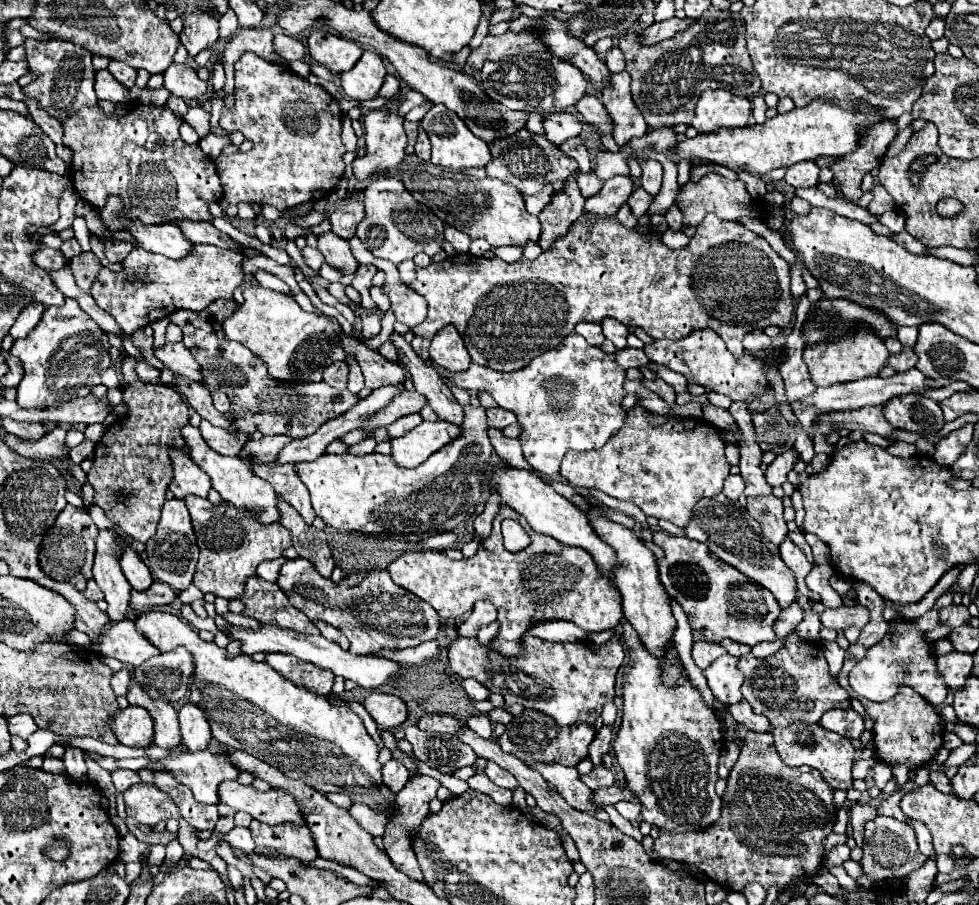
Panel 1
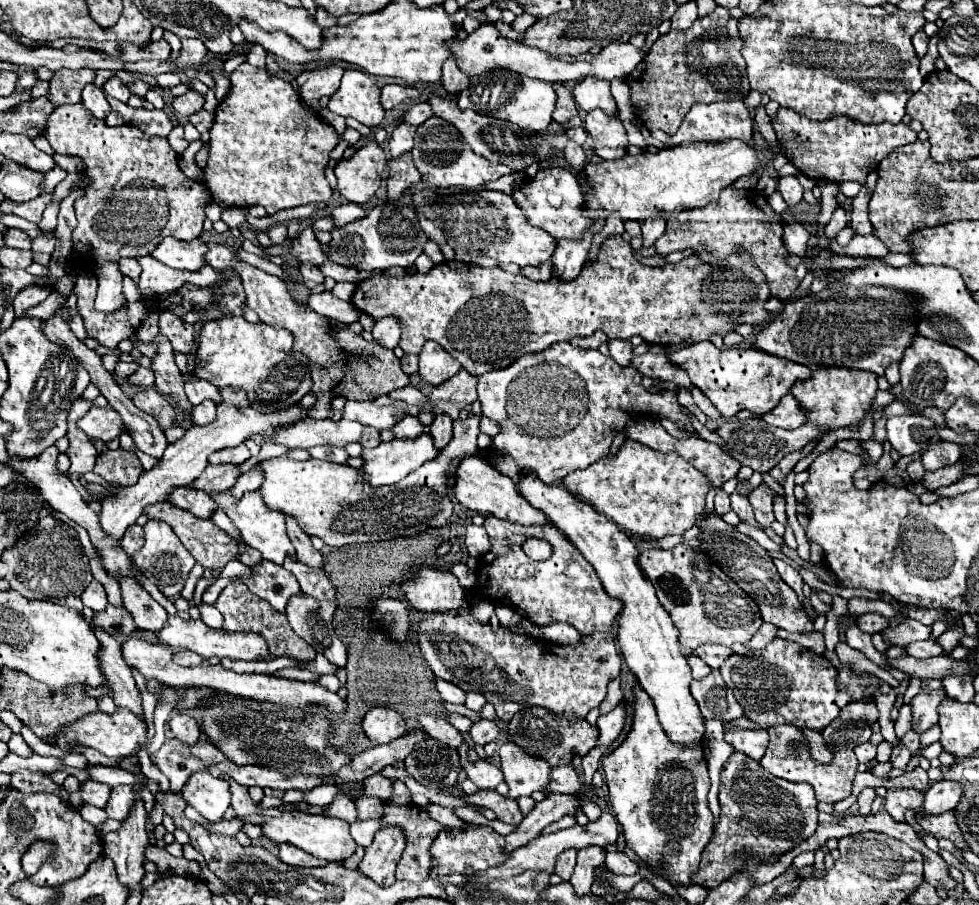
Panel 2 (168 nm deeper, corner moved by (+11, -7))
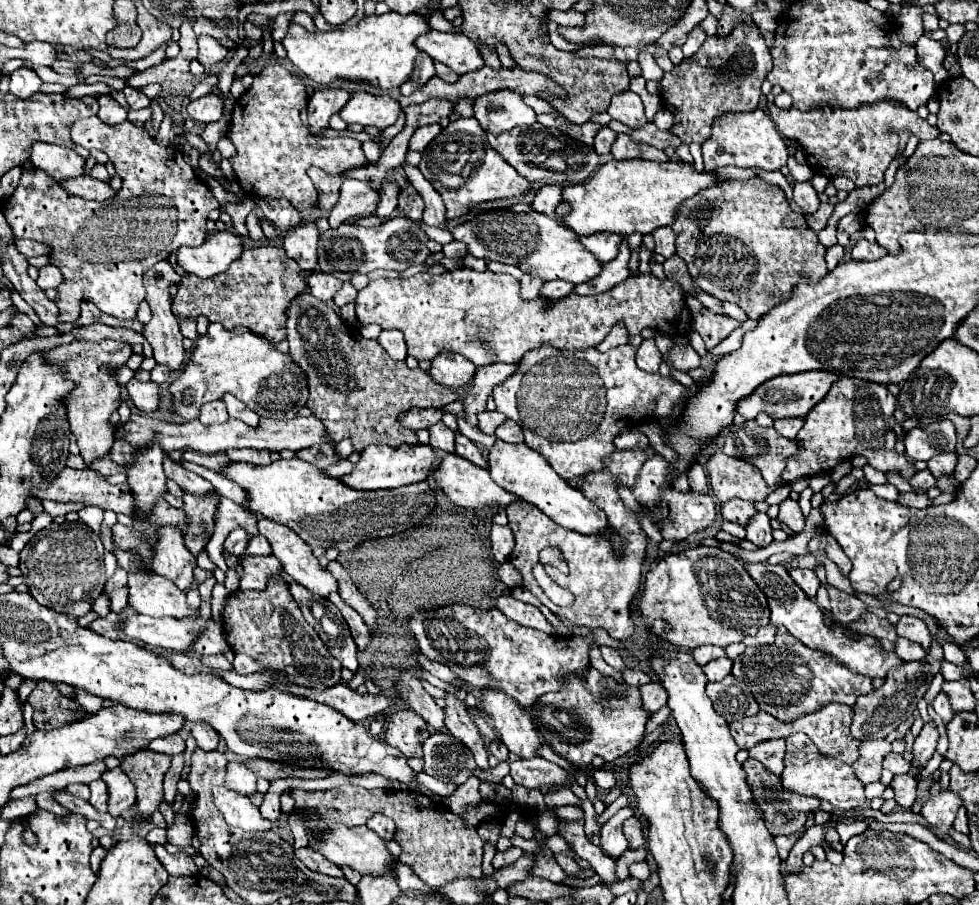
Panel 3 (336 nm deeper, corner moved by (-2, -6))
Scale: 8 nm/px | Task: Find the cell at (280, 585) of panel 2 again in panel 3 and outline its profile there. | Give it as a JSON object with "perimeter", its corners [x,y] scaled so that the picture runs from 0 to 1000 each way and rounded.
{"perimeter":[[[250,613],[246,620],[248,638],[246,638],[246,651],[263,651],[267,653],[273,646],[273,640],[279,635],[285,635],[287,622],[279,613],[273,615],[260,615]]]}

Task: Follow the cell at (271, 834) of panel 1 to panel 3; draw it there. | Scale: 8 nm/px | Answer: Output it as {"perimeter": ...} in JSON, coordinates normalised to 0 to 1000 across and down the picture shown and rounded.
{"perimeter":[[[318,936],[303,938],[301,945],[303,945],[303,949],[307,949],[312,954],[312,958],[316,958],[322,965],[330,965],[330,967],[336,967],[336,969],[350,969],[348,958],[344,958],[342,954],[338,954],[336,949],[332,949],[324,940],[320,940]]]}

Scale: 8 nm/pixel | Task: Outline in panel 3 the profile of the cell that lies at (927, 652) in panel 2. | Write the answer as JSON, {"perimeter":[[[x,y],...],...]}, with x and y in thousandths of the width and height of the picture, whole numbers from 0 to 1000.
{"perimeter":[[[918,704],[914,708],[914,724],[918,724],[918,728],[924,728],[924,730],[939,730],[941,726],[945,726],[945,719],[939,710]]]}

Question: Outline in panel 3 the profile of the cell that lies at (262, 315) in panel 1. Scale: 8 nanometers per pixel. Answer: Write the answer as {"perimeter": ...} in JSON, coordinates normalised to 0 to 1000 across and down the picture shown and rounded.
{"perimeter":[[[216,357],[213,366],[209,372],[205,372],[199,379],[199,386],[195,390],[195,394],[191,397],[187,410],[183,412],[183,417],[179,417],[173,425],[173,434],[175,434],[175,448],[177,454],[181,459],[185,459],[189,465],[197,465],[203,461],[203,454],[209,445],[213,443],[222,443],[228,441],[230,434],[240,436],[242,441],[246,441],[252,450],[256,450],[260,456],[265,456],[267,461],[275,461],[281,465],[289,465],[289,463],[299,463],[303,461],[303,454],[314,445],[314,417],[307,410],[307,406],[303,406],[297,397],[297,392],[289,392],[281,386],[279,379],[271,377],[269,372],[258,370],[256,366],[252,366],[250,361],[242,361],[242,364],[230,364],[226,357]]]}

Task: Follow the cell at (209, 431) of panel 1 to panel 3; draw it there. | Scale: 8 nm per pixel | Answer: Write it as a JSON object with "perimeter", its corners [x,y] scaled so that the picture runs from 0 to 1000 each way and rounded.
{"perimeter":[[[236,496],[236,498],[232,498],[232,505],[236,509],[250,509],[250,512],[258,512],[258,514],[277,512],[277,501],[271,496]]]}

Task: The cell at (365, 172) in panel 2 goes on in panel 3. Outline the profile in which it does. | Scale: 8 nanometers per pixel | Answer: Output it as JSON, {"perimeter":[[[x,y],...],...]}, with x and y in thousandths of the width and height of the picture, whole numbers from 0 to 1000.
{"perimeter":[[[352,198],[348,204],[346,224],[336,233],[336,249],[346,251],[348,246],[361,246],[369,240],[383,238],[387,224],[387,213],[381,211],[375,202]]]}

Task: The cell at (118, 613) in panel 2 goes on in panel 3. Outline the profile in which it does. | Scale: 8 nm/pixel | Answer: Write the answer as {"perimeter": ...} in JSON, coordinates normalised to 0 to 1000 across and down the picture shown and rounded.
{"perimeter":[[[111,677],[105,684],[97,684],[95,688],[91,688],[91,695],[95,695],[97,699],[111,704],[111,706],[126,706],[124,699],[124,684],[120,677]]]}

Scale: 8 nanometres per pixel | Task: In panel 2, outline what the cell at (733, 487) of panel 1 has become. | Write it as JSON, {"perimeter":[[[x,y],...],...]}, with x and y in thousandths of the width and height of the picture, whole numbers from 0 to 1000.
{"perimeter":[[[735,541],[735,544],[731,546],[731,550],[729,550],[729,559],[731,559],[731,566],[733,566],[733,568],[746,566],[746,548],[744,548],[740,541]]]}

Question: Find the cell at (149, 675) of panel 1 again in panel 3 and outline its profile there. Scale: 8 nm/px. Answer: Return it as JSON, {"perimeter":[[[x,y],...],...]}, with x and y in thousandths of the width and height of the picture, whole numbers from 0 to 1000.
{"perimeter":[[[226,722],[224,724],[211,724],[211,726],[207,726],[207,735],[216,737],[216,739],[226,739],[226,741],[236,739],[236,733]]]}

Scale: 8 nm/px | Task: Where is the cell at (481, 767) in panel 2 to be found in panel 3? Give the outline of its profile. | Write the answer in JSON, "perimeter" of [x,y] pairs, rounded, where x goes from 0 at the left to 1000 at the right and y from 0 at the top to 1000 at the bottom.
{"perimeter":[[[463,766],[455,768],[455,777],[457,779],[455,779],[453,786],[455,786],[455,803],[457,803],[457,808],[463,814],[471,817],[481,828],[489,850],[499,850],[497,825],[495,825],[495,821],[493,821],[493,817],[489,812],[487,801],[483,799],[483,794],[479,790],[477,779],[471,772],[467,772]]]}

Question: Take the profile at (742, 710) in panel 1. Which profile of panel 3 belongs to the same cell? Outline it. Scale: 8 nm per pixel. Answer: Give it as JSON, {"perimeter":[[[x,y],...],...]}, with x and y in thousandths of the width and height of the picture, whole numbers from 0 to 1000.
{"perimeter":[[[788,817],[788,819],[775,821],[769,828],[765,828],[765,836],[777,841],[777,845],[794,859],[798,859],[800,848],[802,848],[800,834],[802,834],[802,819],[800,817]]]}

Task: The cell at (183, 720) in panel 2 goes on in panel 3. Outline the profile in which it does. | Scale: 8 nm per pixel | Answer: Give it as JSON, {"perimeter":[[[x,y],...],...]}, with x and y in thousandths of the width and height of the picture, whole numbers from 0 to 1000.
{"perimeter":[[[201,799],[195,810],[197,810],[197,817],[201,819],[201,825],[205,825],[207,830],[218,830],[218,828],[222,828],[224,810],[222,810],[218,803],[211,803],[209,799]]]}

